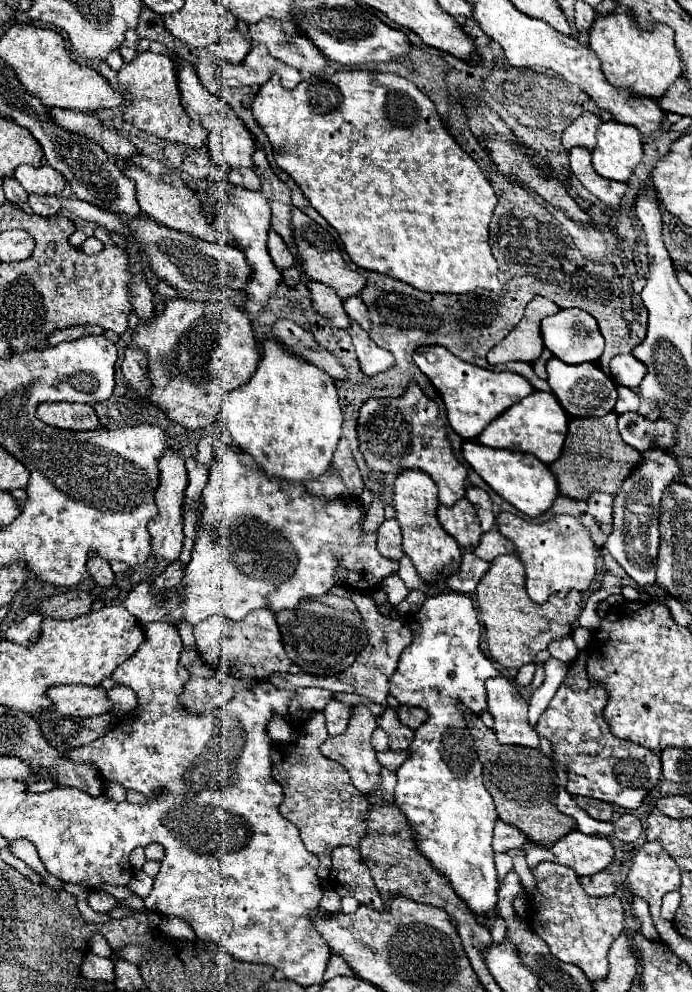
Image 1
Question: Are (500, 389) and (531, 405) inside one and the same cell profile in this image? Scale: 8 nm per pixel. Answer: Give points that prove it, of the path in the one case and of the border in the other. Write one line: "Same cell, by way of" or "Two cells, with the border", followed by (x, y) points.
Two cells, with the border (476, 440), (488, 427), (488, 424), (491, 424), (500, 414), (506, 412), (514, 404), (521, 402), (526, 396), (535, 392), (535, 390)

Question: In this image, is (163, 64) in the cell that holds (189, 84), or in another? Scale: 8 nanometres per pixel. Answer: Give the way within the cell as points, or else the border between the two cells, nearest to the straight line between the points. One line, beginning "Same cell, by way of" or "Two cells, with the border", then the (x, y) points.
Two cells, with the border (174, 57), (175, 63), (177, 63), (182, 106), (190, 115), (190, 118), (201, 123), (201, 127), (206, 129), (208, 134)

